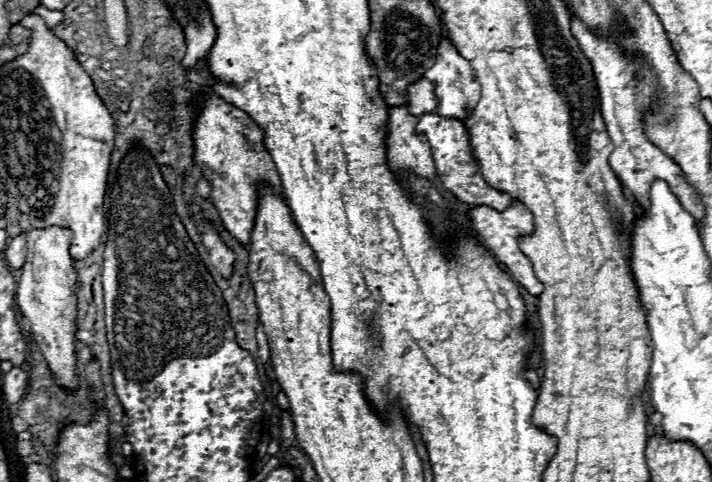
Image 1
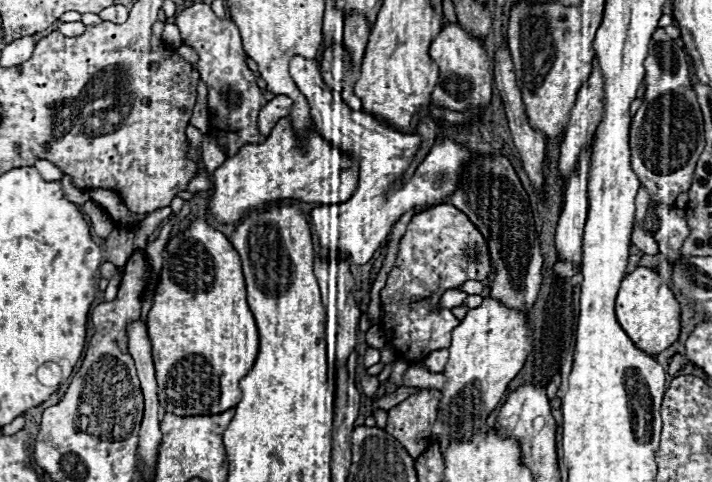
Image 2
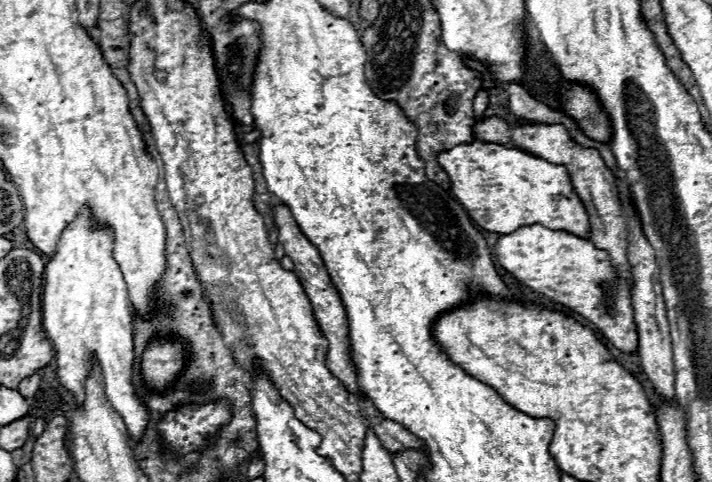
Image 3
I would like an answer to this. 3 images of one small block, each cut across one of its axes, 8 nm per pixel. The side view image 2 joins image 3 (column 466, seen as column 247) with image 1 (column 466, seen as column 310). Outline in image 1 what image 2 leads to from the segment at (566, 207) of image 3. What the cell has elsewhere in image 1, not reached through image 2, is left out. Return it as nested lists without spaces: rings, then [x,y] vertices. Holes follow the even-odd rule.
[[[422,114],[420,122],[416,126],[416,132],[424,134],[428,138],[430,150],[432,150],[432,158],[434,158],[434,166],[436,166],[436,174],[438,180],[444,184],[444,188],[448,188],[460,202],[466,204],[474,204],[474,206],[490,206],[498,212],[502,212],[508,204],[510,204],[510,196],[504,192],[498,192],[494,188],[490,188],[482,174],[480,168],[476,164],[476,158],[472,156],[472,148],[470,148],[470,138],[466,132],[466,126],[460,120],[448,120],[448,118],[440,118],[436,114]]]

